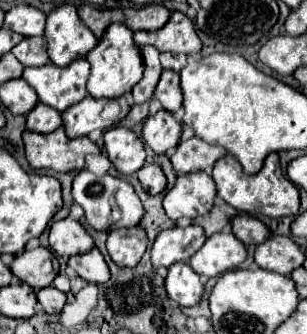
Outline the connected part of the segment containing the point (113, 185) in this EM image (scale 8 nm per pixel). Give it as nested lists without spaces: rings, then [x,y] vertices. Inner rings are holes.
[[[87,169],[79,171],[75,181],[73,181],[73,199],[83,207],[87,223],[93,229],[99,229],[99,231],[113,231],[113,229],[119,229],[119,227],[133,227],[141,221],[141,217],[145,213],[135,189],[125,179],[111,177],[111,175],[97,177]]]

